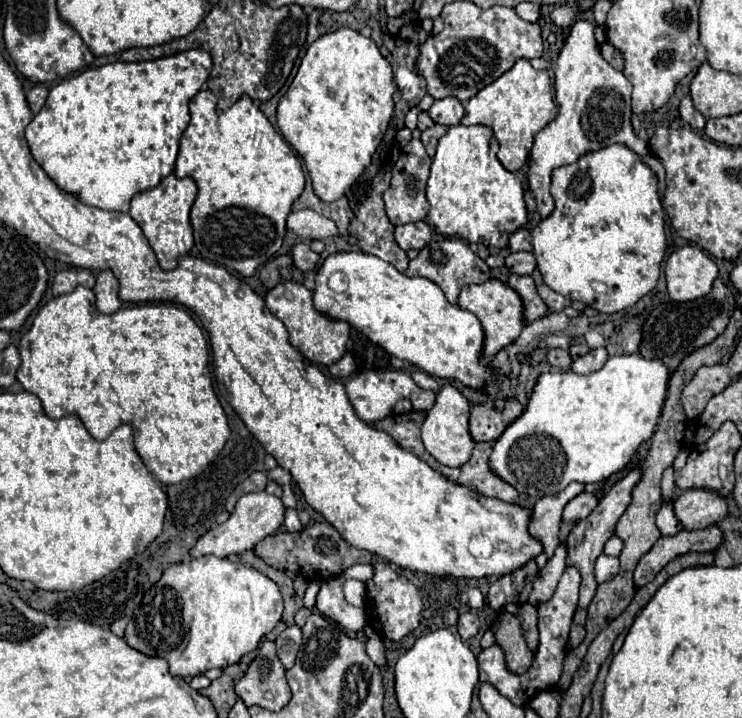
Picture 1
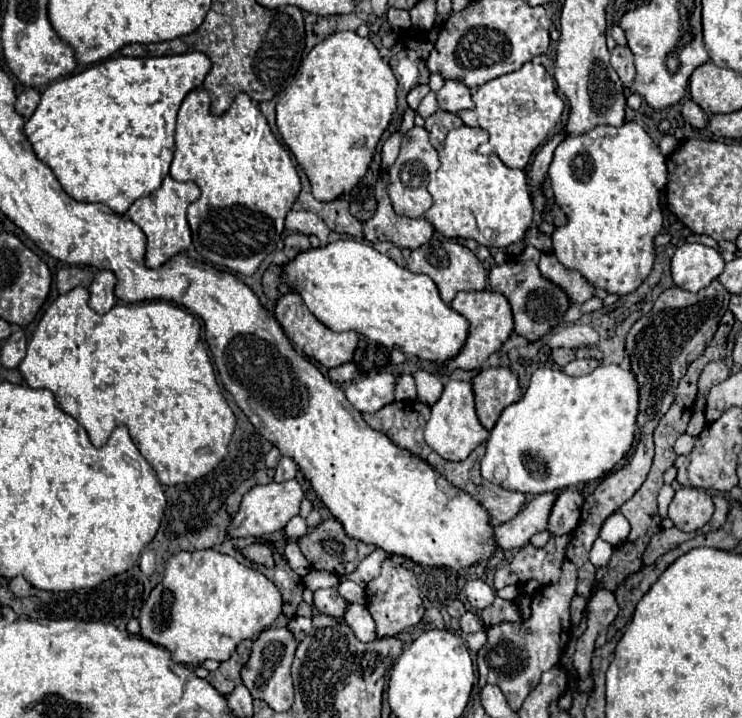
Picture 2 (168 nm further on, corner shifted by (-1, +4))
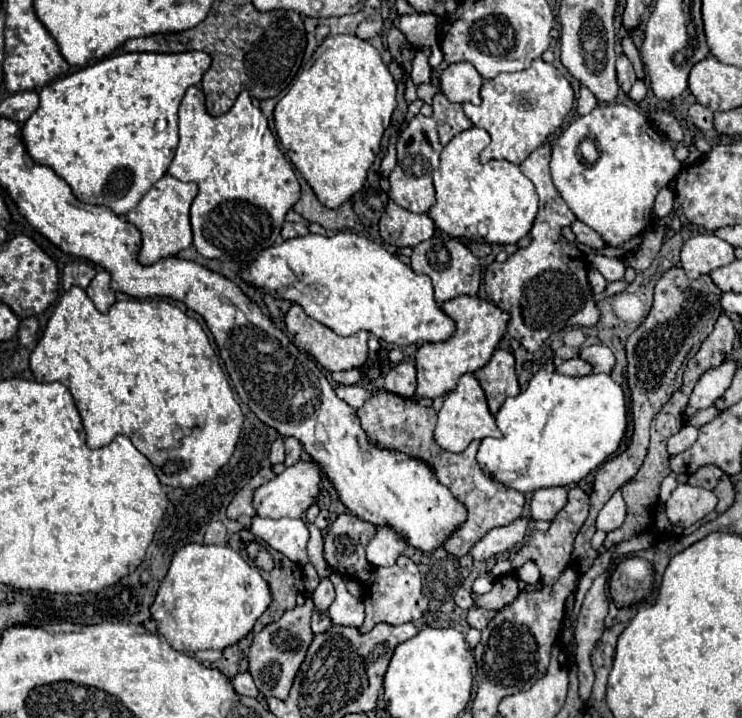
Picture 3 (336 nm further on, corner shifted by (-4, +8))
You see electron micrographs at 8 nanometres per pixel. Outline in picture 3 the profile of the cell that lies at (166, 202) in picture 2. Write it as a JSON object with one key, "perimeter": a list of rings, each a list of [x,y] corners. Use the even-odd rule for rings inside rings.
{"perimeter":[[[164,175],[140,199],[140,203],[126,215],[126,221],[132,223],[142,235],[142,249],[138,255],[138,261],[142,265],[152,265],[164,257],[174,257],[178,251],[192,245],[190,203],[196,197],[196,193],[198,193],[196,183],[182,183],[170,175]]]}

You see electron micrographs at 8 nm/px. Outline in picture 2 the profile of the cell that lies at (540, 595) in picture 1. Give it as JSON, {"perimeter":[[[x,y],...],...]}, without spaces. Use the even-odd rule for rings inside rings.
{"perimeter":[[[571,489],[561,491],[549,517],[549,533],[553,537],[569,535],[581,519],[583,503],[585,503],[585,497],[579,491],[571,491]]]}

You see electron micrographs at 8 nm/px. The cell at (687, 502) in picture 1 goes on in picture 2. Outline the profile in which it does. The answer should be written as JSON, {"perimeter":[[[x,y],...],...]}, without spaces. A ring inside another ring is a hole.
{"perimeter":[[[681,487],[671,505],[669,519],[681,531],[697,531],[713,517],[713,497],[695,487]]]}

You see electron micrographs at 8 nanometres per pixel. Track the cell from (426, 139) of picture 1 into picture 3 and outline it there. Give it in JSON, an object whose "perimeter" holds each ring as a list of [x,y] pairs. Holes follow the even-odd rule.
{"perimeter":[[[444,93],[434,95],[432,109],[434,109],[432,117],[438,123],[438,135],[440,135],[442,145],[446,145],[460,131],[466,131],[466,129],[472,127],[472,121],[464,115],[462,105],[448,101]]]}

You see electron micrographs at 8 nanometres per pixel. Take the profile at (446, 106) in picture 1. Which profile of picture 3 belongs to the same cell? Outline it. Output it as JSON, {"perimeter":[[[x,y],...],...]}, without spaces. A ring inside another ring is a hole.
{"perimeter":[[[460,61],[460,63],[450,63],[442,71],[442,85],[440,91],[454,101],[454,103],[480,103],[480,87],[484,79],[480,73],[474,69],[472,63]]]}

